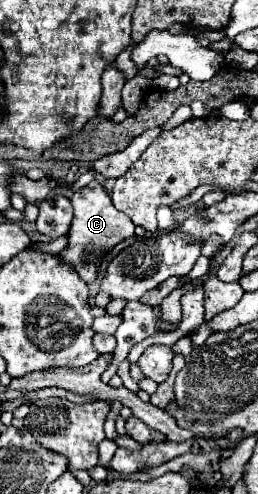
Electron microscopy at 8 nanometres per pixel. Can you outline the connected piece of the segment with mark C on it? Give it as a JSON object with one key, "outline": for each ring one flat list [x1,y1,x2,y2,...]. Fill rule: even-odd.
{"outline":[[91,180,85,188,77,190,71,196,71,204,73,204,75,216,73,216,73,222,69,228,69,242,59,252,59,260,69,264,75,272,79,272,81,280,85,280,89,284,95,280,97,266,103,260,103,256,107,252,111,252,125,238,131,238,135,226,129,220,129,216,125,216,111,204,111,196,105,192,105,188,99,180]]}

